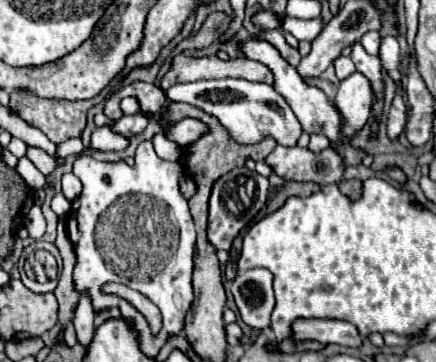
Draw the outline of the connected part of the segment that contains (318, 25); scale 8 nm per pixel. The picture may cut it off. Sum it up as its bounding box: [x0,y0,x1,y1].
[285,17,325,41]

